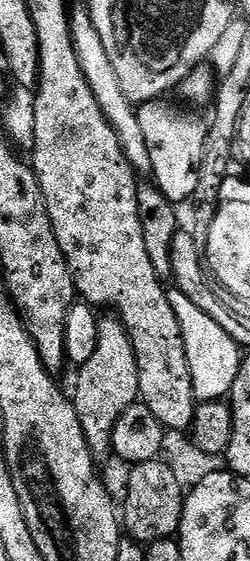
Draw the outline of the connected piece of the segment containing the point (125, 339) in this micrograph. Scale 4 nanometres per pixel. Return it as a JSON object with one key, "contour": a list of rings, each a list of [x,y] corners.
{"contour":[[[104,314],[98,319],[98,346],[93,357],[85,364],[79,365],[80,377],[76,380],[76,396],[74,403],[78,420],[82,422],[83,433],[92,451],[97,458],[111,457],[112,435],[122,414],[130,405],[137,403],[140,395],[138,382],[138,358],[134,354],[132,339],[123,321],[115,314]]]}

